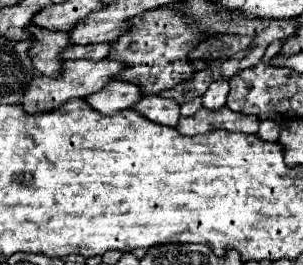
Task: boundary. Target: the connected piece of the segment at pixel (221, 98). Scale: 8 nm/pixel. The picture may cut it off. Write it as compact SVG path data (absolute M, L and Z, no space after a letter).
M227 79L213 81L211 87L203 95L203 107L207 107L207 109L219 109L219 107L225 105L227 95L229 95L229 81Z

